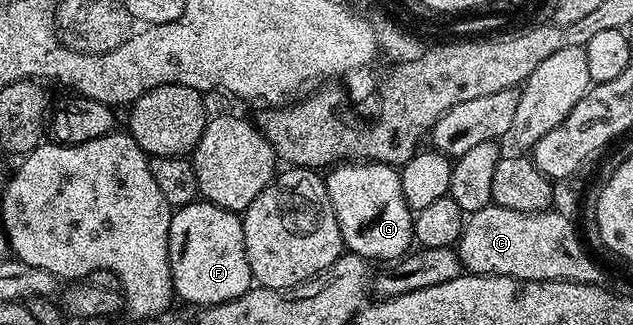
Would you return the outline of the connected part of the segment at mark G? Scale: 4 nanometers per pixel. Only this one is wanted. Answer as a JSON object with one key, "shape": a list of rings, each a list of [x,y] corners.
{"shape":[[[346,161],[336,164],[324,176],[324,181],[341,230],[341,240],[352,254],[362,255],[370,261],[397,261],[414,246],[414,212],[403,197],[398,168],[387,163]]]}

